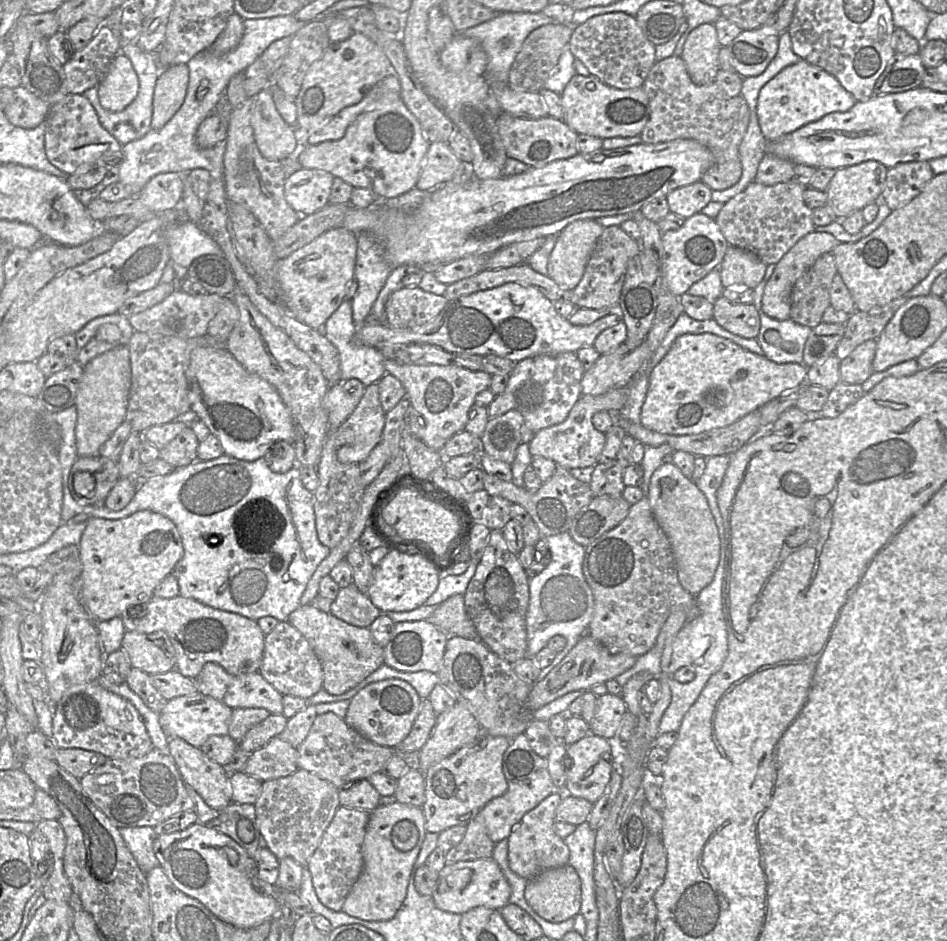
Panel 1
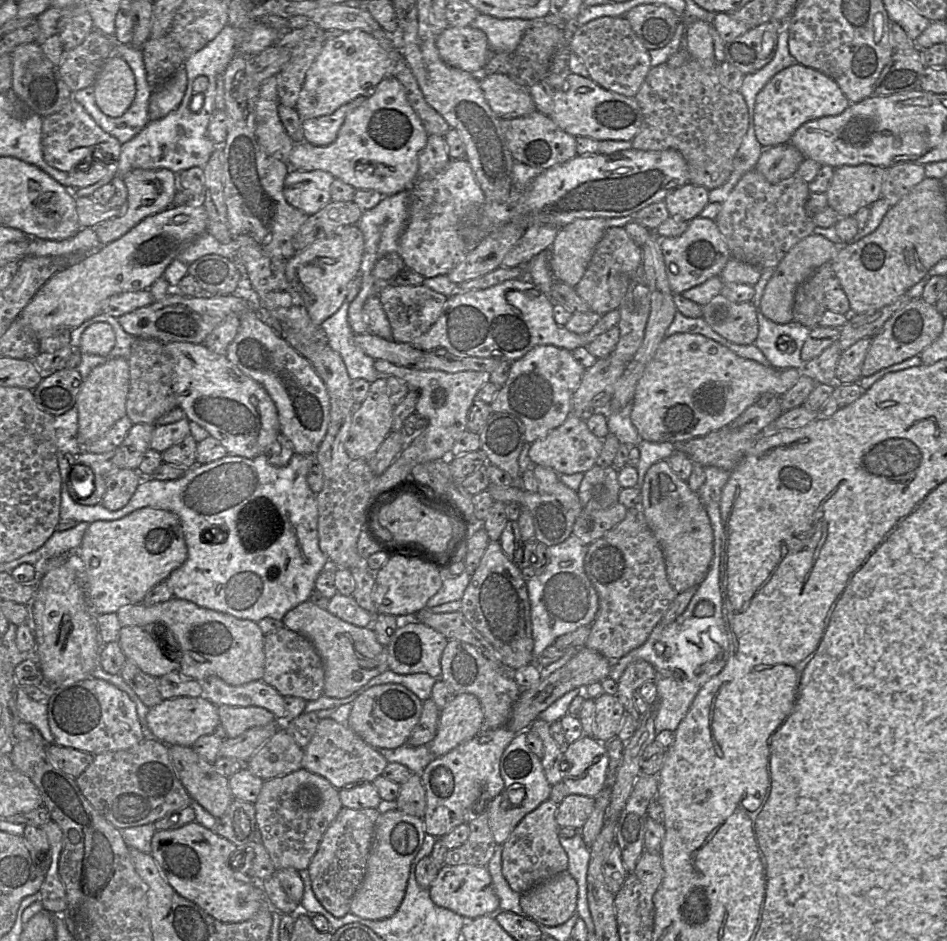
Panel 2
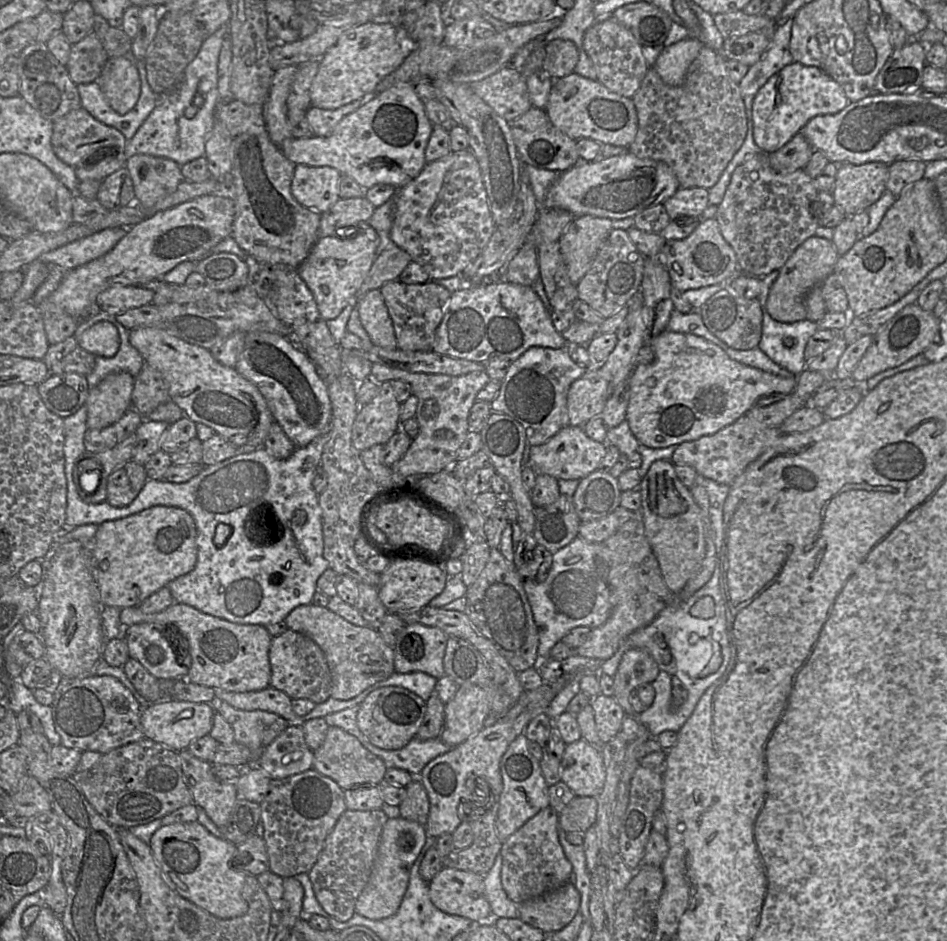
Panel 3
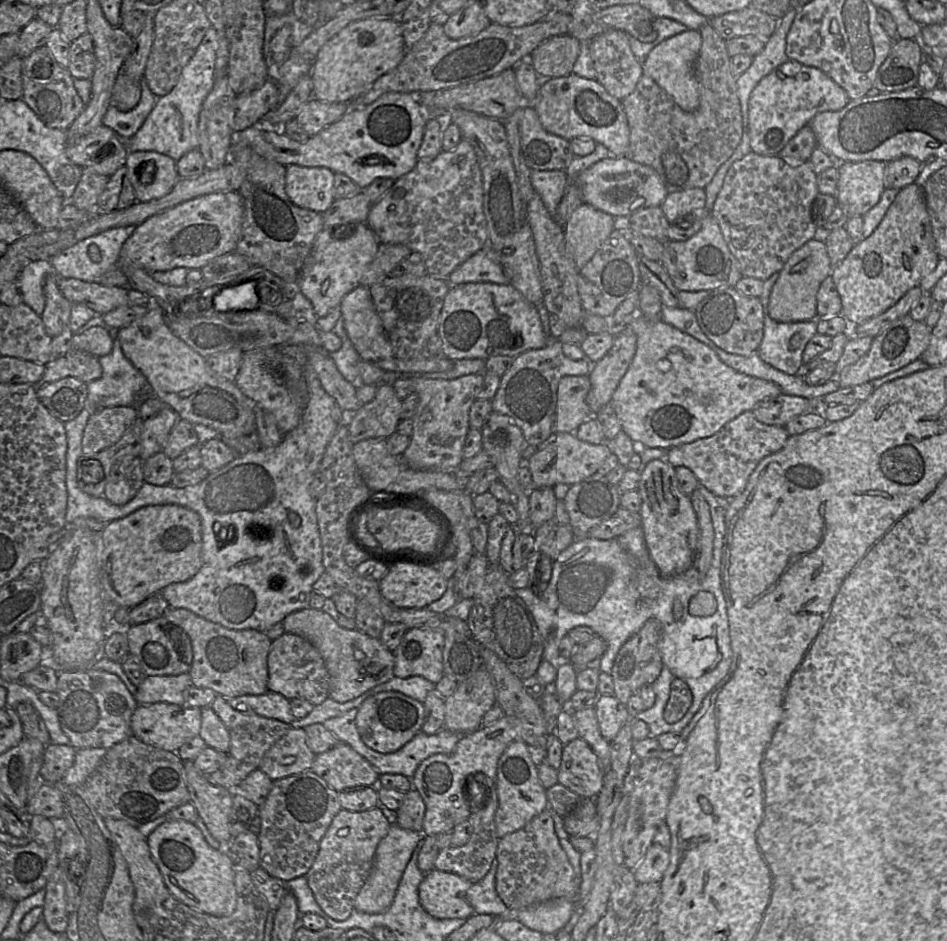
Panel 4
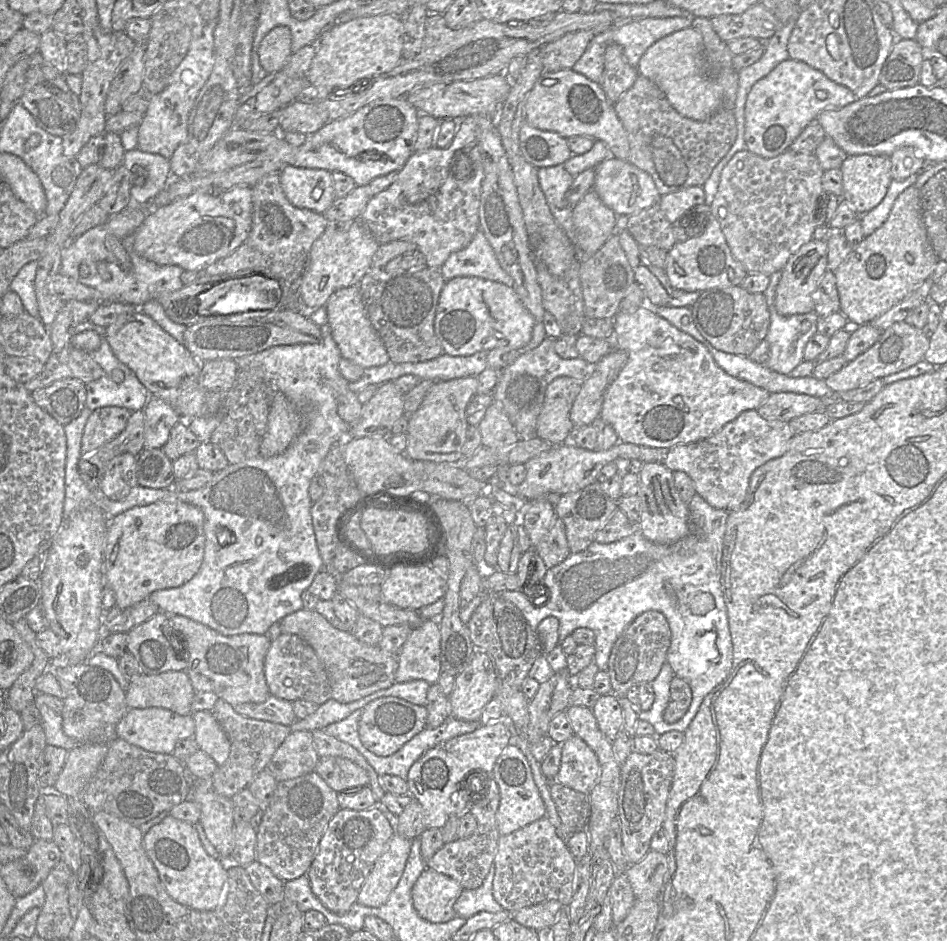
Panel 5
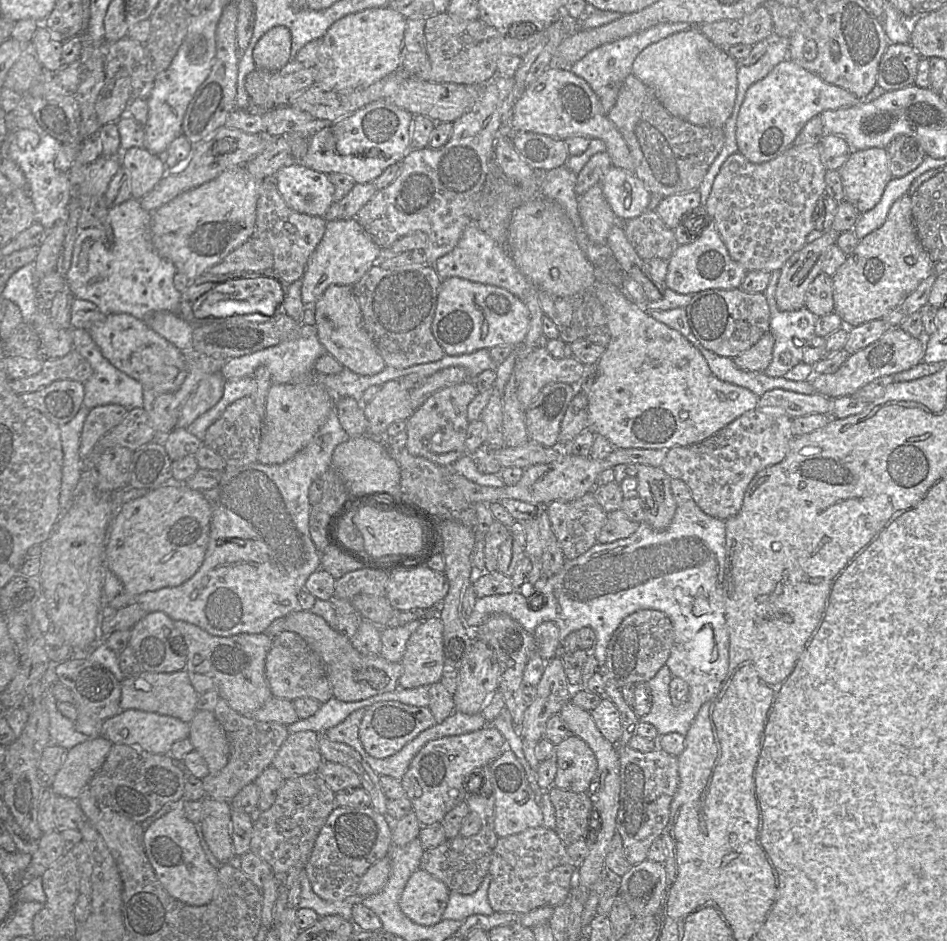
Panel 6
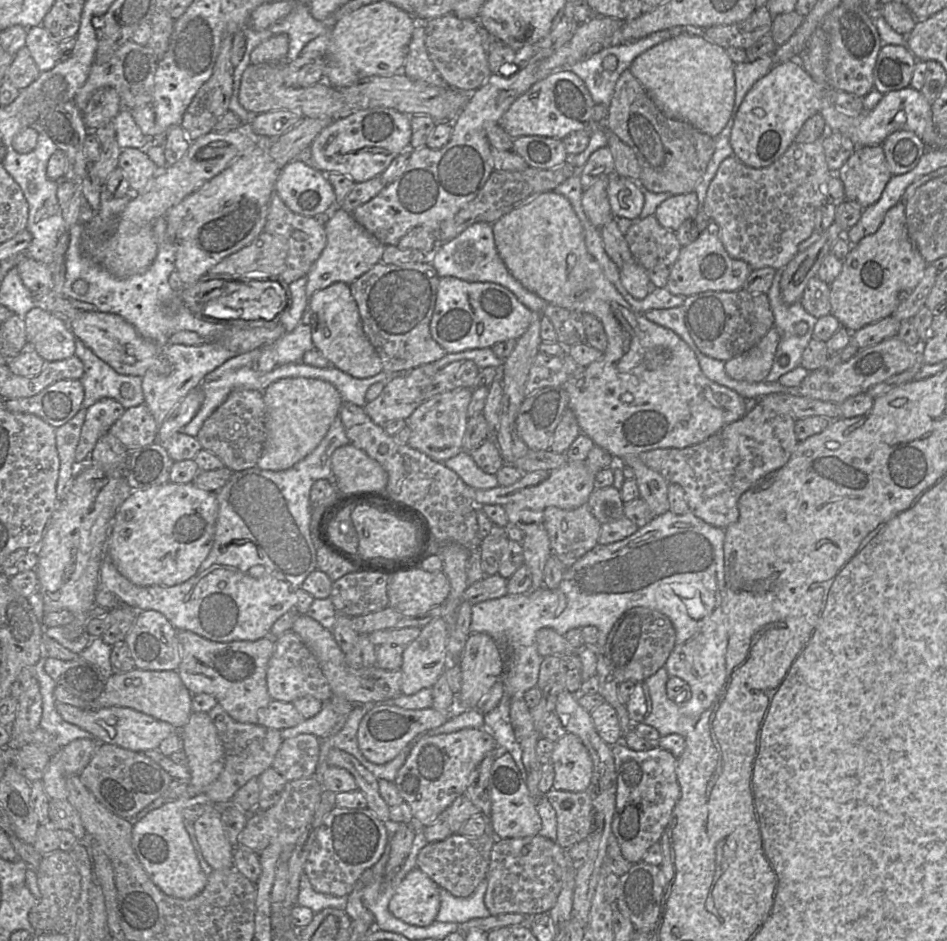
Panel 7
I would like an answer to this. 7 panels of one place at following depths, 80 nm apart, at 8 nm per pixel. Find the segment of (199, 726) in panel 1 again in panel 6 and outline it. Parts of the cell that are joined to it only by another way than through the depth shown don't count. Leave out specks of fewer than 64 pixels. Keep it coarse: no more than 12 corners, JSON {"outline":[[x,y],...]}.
{"outline":[[136,709],[102,724],[112,743],[169,754],[189,723]]}

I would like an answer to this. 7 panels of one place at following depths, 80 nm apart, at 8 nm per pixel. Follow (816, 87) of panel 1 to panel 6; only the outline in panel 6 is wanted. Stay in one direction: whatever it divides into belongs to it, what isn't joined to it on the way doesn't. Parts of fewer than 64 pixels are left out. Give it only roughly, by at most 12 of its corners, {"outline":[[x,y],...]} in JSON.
{"outline":[[787,58],[747,90],[738,152],[756,164],[851,92]]}

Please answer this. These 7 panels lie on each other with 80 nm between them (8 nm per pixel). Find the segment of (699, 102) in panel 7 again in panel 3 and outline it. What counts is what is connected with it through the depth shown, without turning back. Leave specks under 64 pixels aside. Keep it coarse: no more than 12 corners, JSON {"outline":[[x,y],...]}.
{"outline":[[693,36],[664,47],[653,68],[670,86],[684,83],[703,43]]}

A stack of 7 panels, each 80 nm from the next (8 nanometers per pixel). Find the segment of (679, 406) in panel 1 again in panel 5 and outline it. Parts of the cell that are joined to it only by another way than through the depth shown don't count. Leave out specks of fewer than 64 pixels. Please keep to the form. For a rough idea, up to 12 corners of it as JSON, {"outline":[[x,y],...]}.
{"outline":[[649,304],[613,319],[628,360],[599,417],[668,450],[770,395]]}

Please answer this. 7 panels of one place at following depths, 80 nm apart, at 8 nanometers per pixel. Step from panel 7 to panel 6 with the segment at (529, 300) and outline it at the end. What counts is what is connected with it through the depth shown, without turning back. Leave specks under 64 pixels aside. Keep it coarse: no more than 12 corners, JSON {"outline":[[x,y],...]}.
{"outline":[[469,224],[434,263],[441,280],[459,277],[537,291],[505,247]]}

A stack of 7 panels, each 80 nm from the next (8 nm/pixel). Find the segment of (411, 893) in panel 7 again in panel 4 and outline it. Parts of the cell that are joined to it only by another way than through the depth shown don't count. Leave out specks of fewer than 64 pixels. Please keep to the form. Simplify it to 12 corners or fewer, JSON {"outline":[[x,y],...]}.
{"outline":[[437,869],[425,874],[419,901],[437,919],[468,919],[468,879]]}

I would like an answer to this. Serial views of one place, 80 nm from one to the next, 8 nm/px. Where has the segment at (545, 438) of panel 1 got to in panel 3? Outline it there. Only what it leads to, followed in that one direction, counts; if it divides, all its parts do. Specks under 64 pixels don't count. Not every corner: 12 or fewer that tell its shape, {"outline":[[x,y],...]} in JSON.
{"outline":[[567,425],[531,447],[536,475],[581,480],[598,469],[606,443]]}

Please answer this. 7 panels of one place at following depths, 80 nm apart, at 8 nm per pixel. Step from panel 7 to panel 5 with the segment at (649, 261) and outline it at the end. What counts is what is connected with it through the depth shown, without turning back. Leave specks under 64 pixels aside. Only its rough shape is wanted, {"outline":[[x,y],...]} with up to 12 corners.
{"outline":[[658,205],[630,215],[625,230],[640,247],[669,251],[674,225]]}

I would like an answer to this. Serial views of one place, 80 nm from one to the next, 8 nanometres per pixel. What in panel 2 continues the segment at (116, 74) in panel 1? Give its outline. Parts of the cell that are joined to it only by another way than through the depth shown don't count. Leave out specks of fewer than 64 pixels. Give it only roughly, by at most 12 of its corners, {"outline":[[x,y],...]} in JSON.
{"outline":[[112,55],[93,85],[97,105],[122,116],[137,93],[128,61]]}

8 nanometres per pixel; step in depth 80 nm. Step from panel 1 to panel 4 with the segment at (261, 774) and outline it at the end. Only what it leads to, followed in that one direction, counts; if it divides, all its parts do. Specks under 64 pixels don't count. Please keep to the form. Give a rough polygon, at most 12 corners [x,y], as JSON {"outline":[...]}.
{"outline":[[291,727],[260,769],[274,781],[311,771],[305,730]]}

